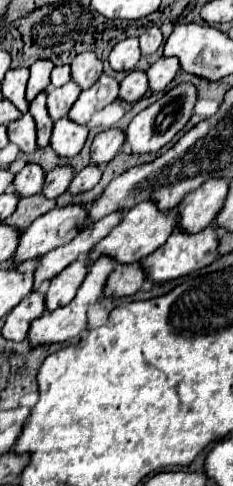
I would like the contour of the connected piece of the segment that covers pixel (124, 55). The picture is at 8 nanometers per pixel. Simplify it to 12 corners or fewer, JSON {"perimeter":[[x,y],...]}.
{"perimeter":[[137,38],[117,42],[109,54],[115,72],[133,70],[141,58]]}

